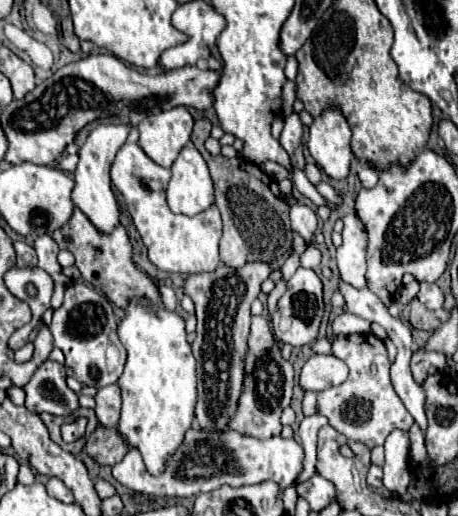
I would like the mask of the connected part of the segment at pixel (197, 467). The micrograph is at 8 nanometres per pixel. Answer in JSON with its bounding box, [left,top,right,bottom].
[113,426,303,498]

